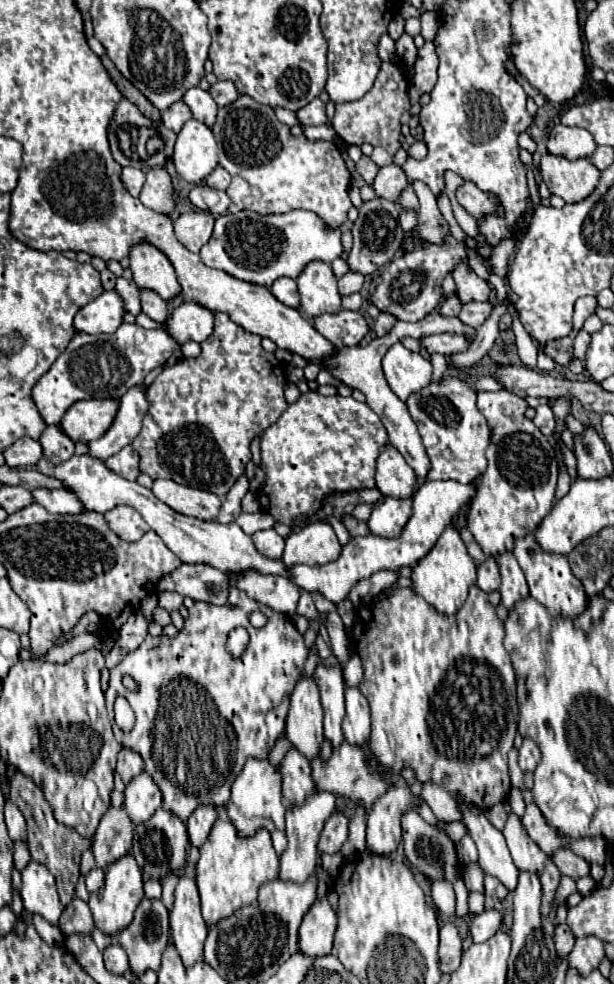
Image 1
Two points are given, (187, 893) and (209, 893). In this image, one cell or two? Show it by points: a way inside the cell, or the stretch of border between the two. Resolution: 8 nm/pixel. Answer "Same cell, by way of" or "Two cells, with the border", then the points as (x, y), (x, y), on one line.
Two cells, with the border (193, 876), (196, 880), (199, 896), (201, 899), (201, 912), (204, 921), (207, 923), (207, 926), (209, 926)

